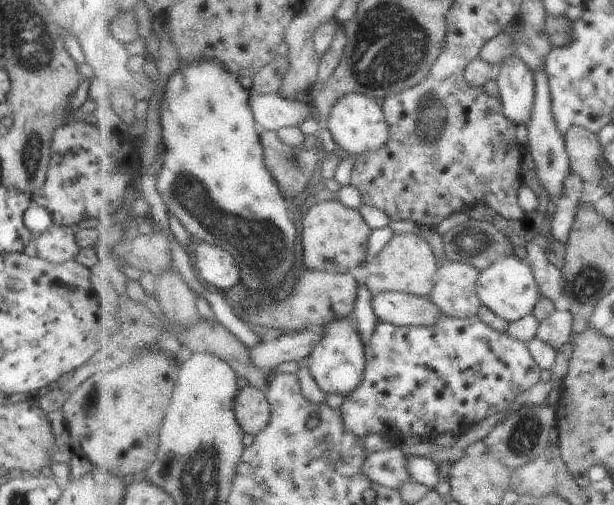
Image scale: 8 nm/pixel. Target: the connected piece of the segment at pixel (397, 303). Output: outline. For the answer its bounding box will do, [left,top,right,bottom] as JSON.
[373,292,444,327]

